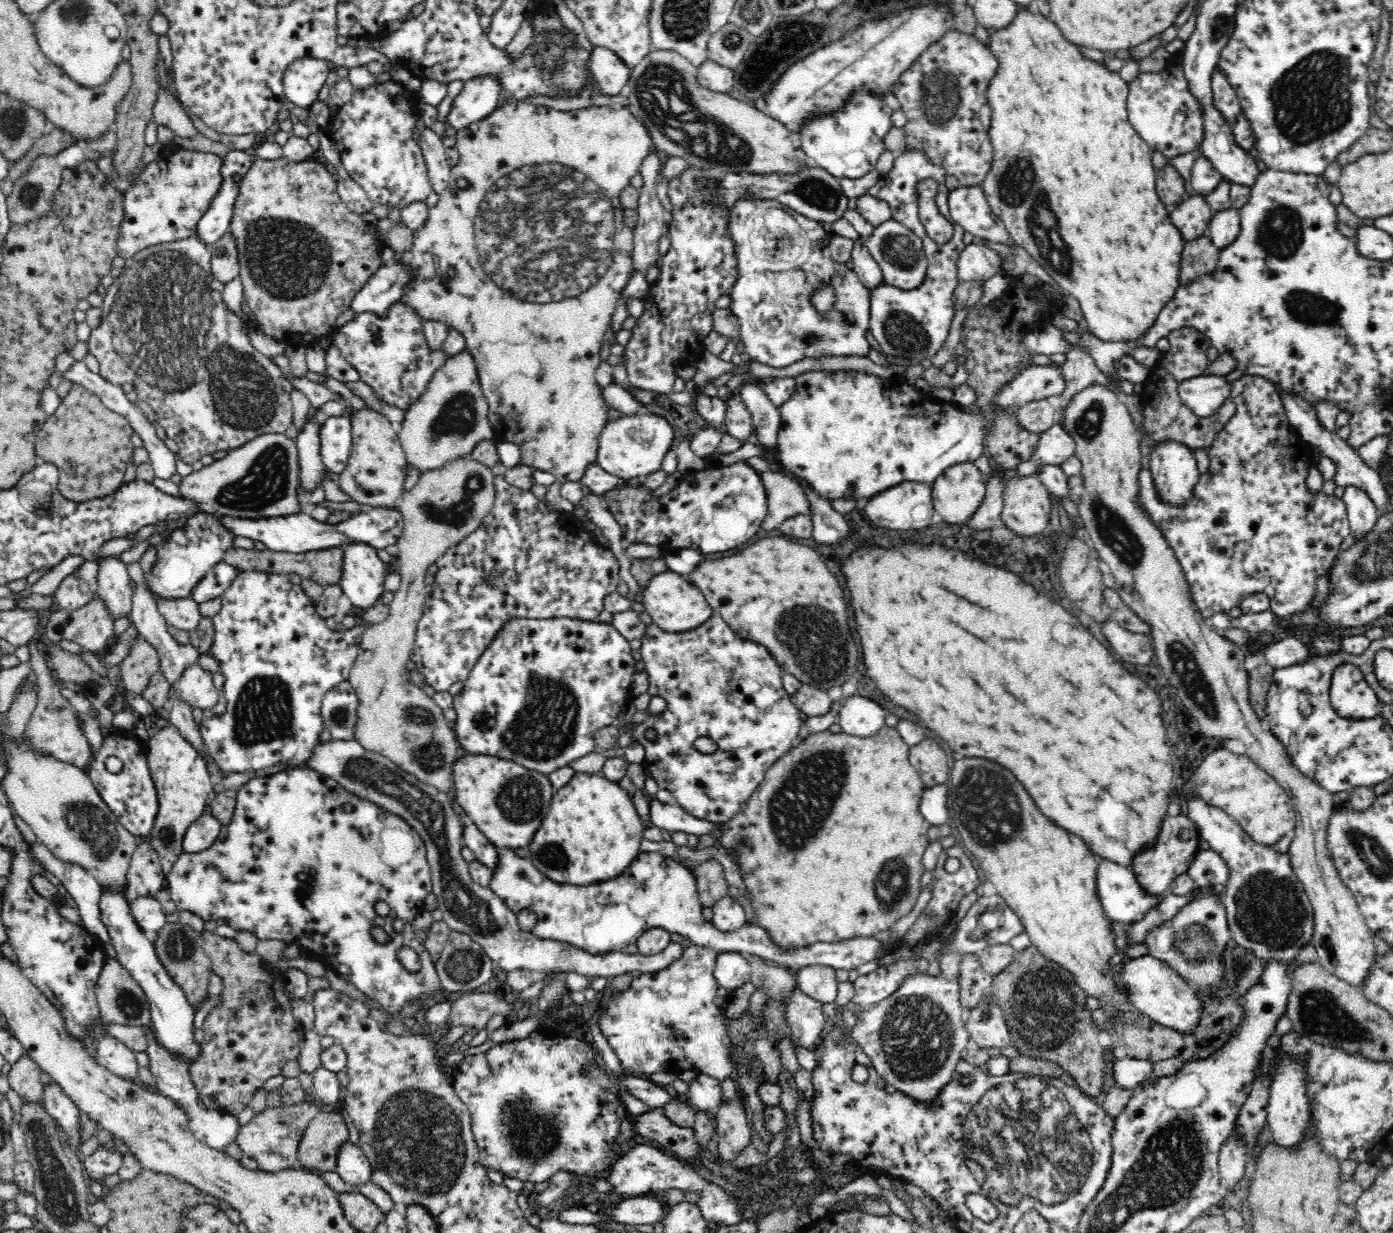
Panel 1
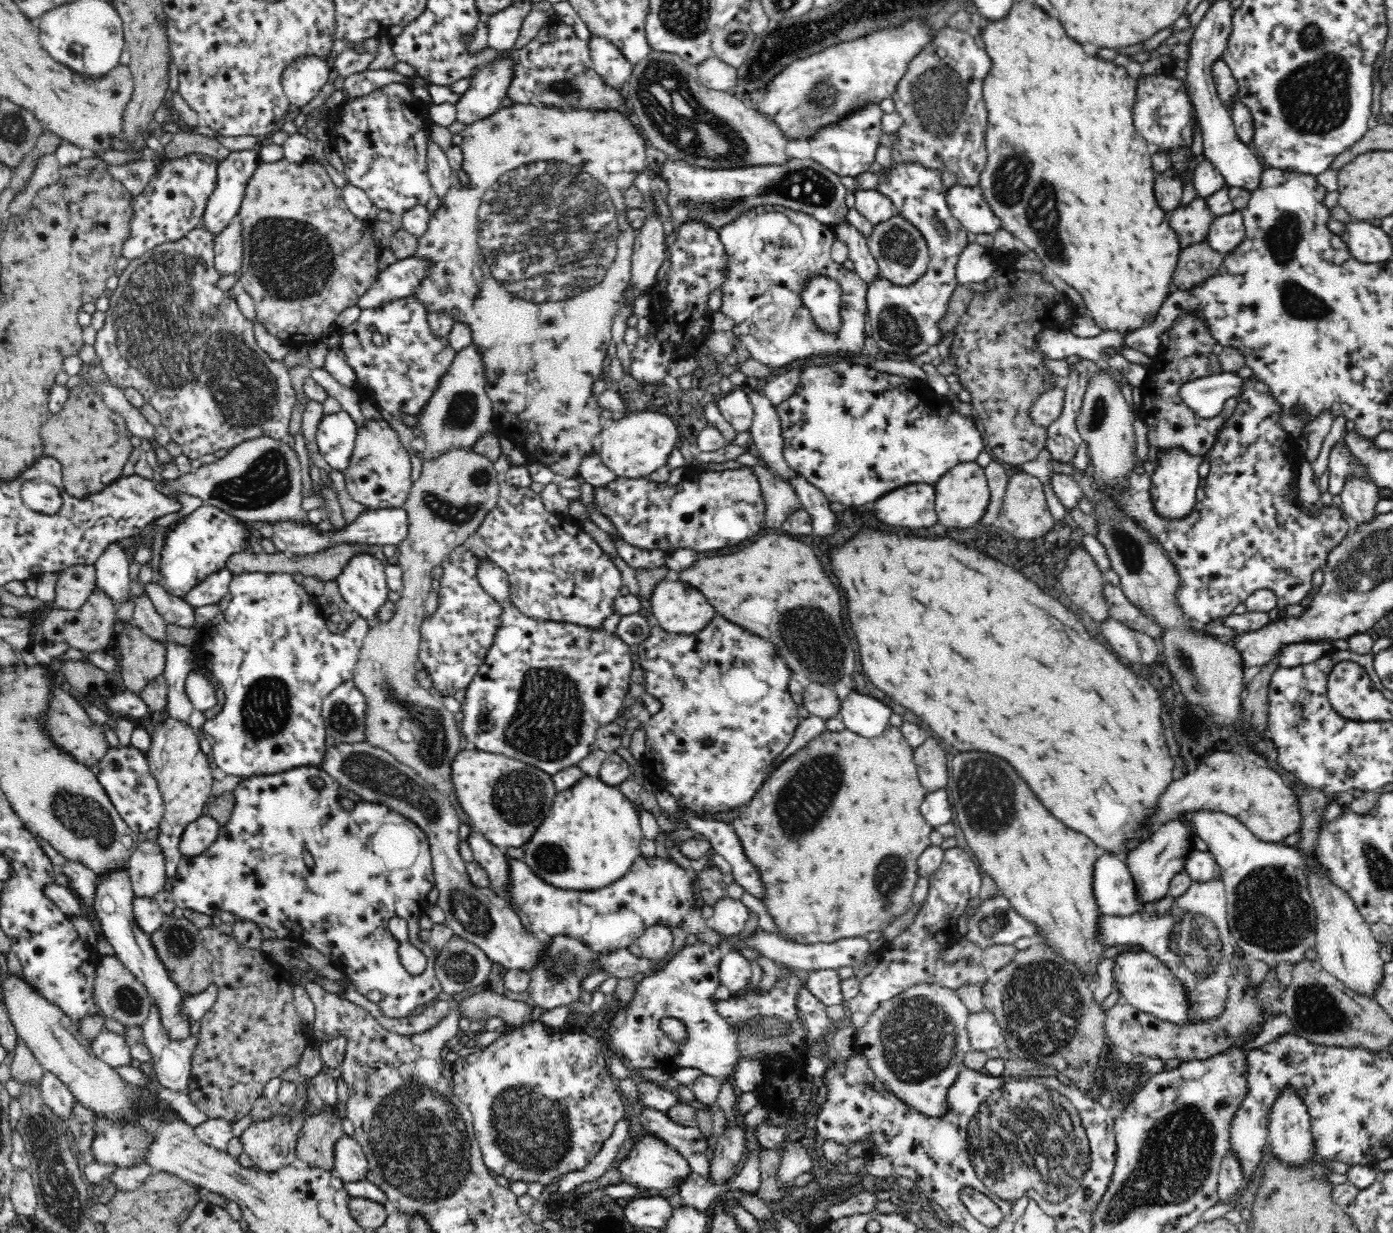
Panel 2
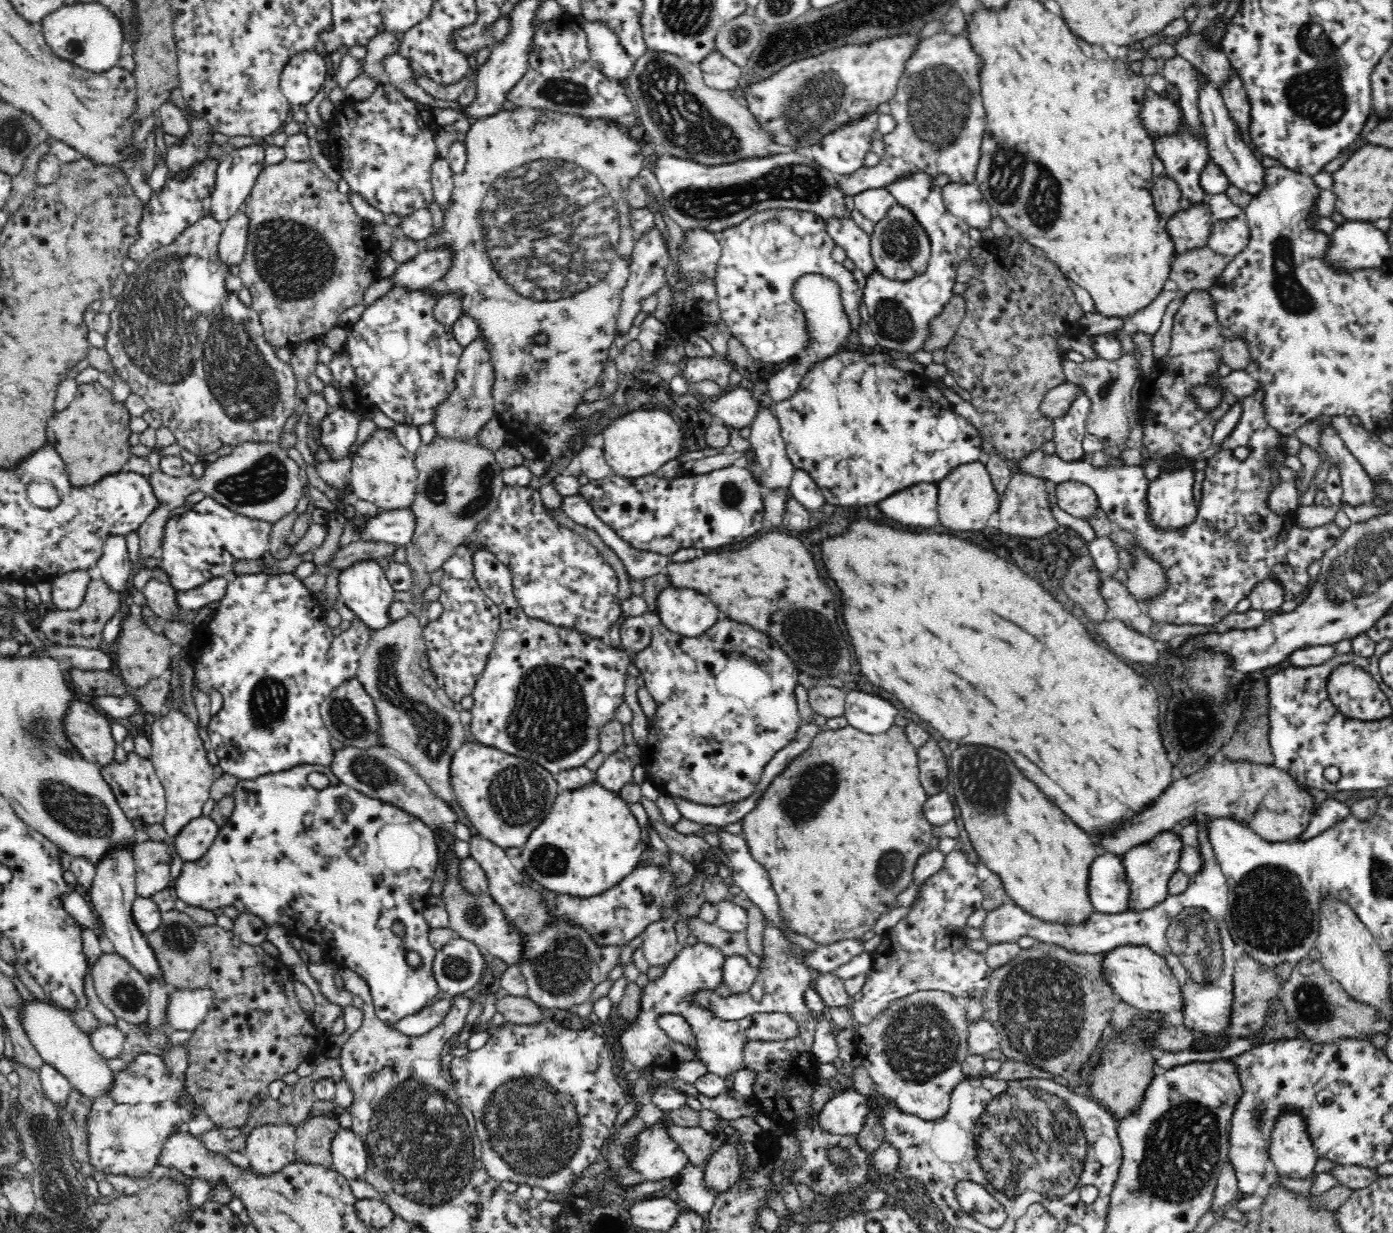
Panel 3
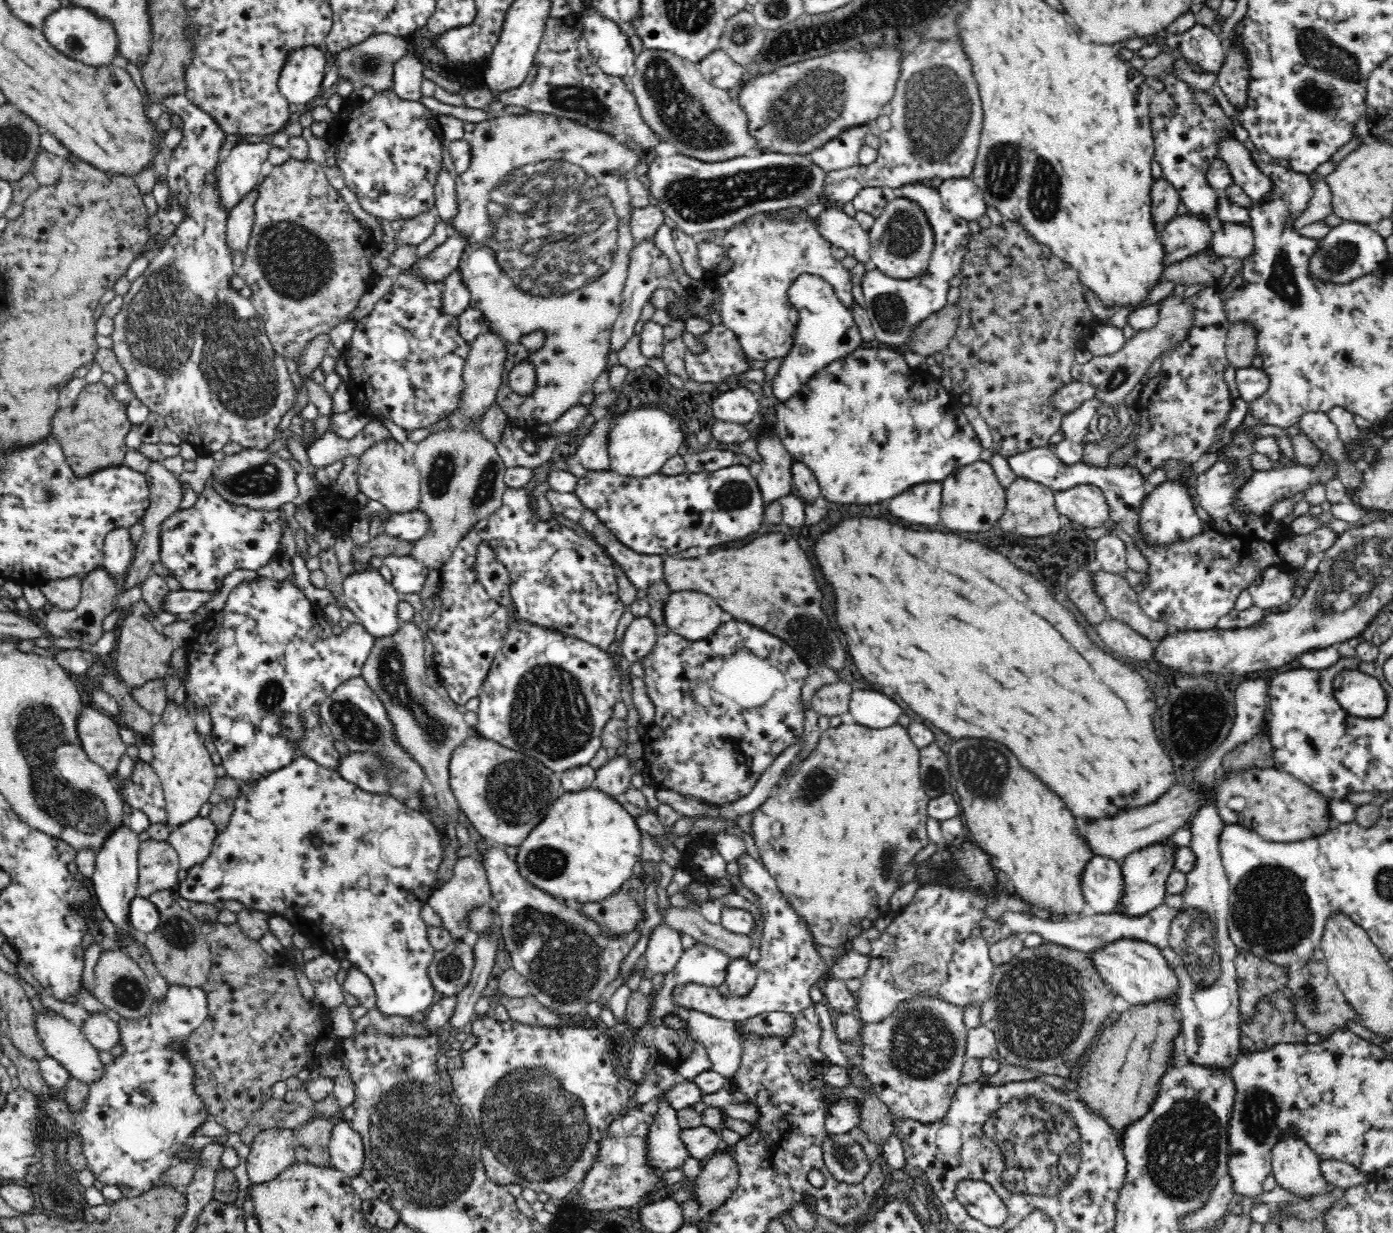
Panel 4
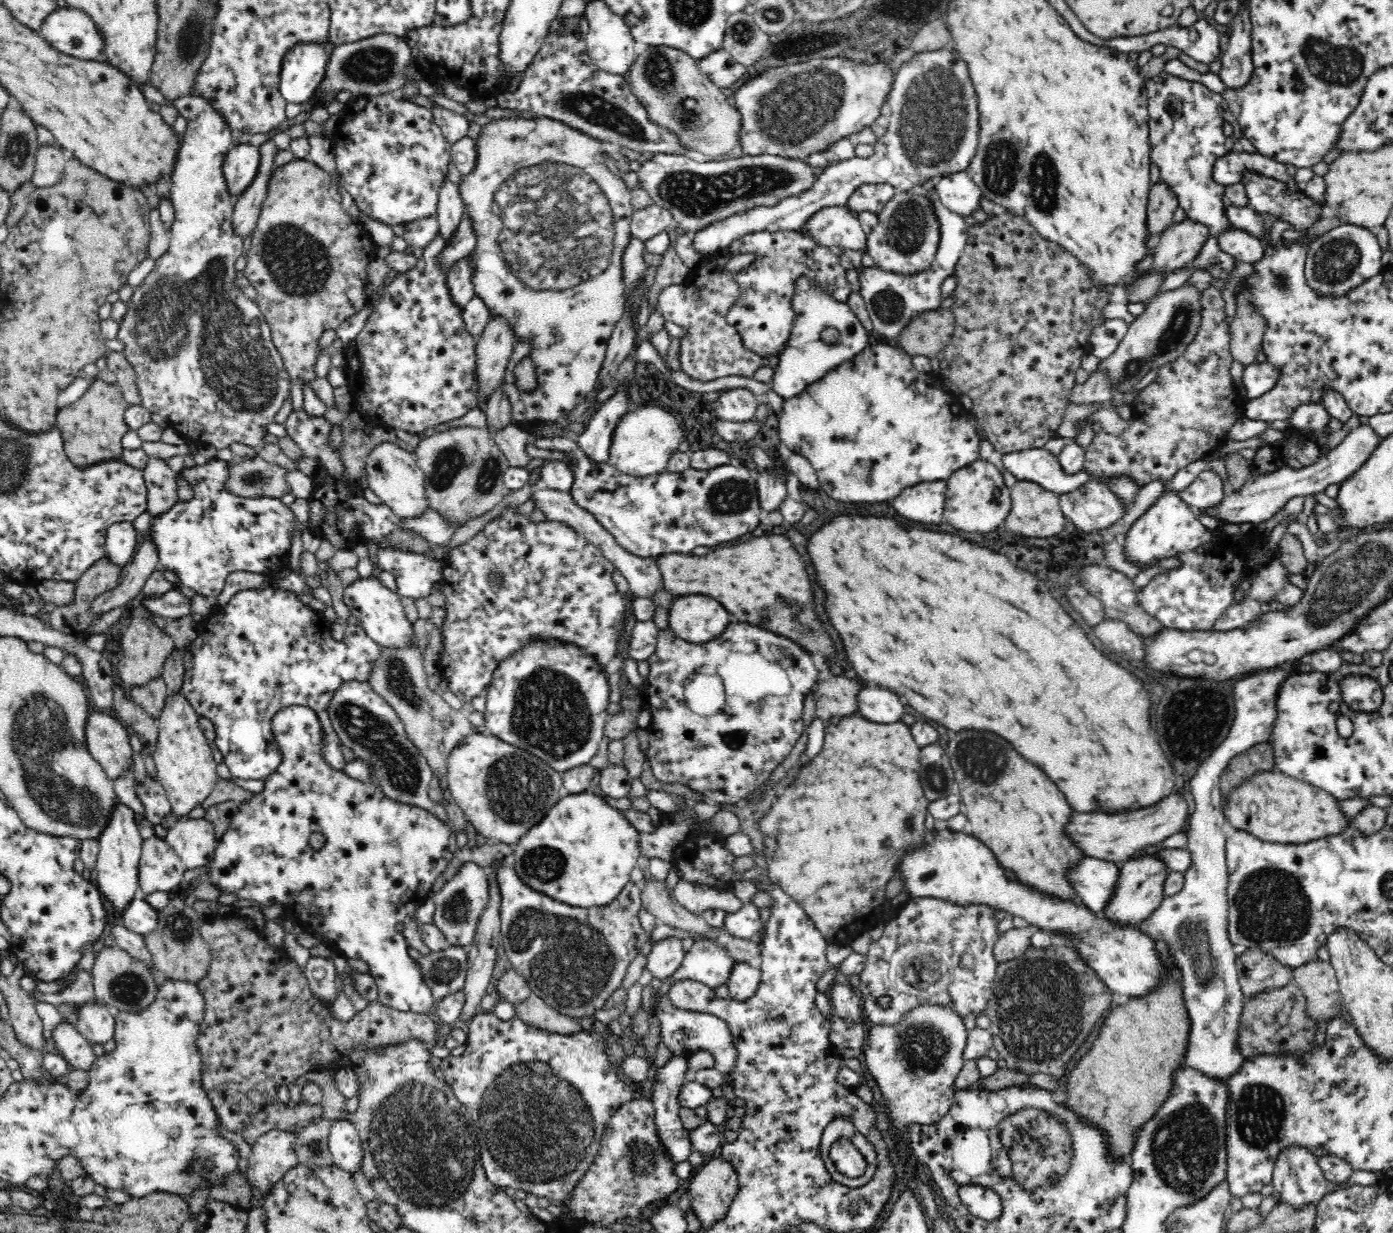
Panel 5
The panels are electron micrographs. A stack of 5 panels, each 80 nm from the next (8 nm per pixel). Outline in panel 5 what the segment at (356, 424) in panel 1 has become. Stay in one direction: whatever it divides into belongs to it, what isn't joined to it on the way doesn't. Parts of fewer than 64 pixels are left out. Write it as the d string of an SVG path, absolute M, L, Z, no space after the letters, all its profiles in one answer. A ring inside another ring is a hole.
M382 442L372 447L366 457L364 478L367 481L367 487L390 507L397 517L402 519L420 517L422 512L429 509L422 469L416 465L414 454L395 443Z

